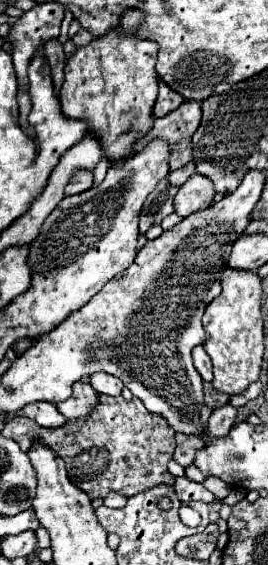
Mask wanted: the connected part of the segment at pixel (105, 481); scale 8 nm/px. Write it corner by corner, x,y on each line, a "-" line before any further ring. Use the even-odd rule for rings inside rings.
99,395
99,401
89,415
77,417
77,419
67,419
65,425
55,427
55,429
39,427
39,425
29,421
25,437
17,439
17,443
23,451
29,451
31,439
41,439
59,457
63,457
71,483
77,485
81,491
85,491
91,499
105,497
111,491
117,491
121,495
131,497
131,495
137,495
149,487
155,487
161,483
167,483
167,485
173,483
173,475
167,471
167,463
173,459
173,449
175,449
173,431
171,431
171,427
167,427
167,421
161,415
147,411
143,401
137,397
125,401
123,397

